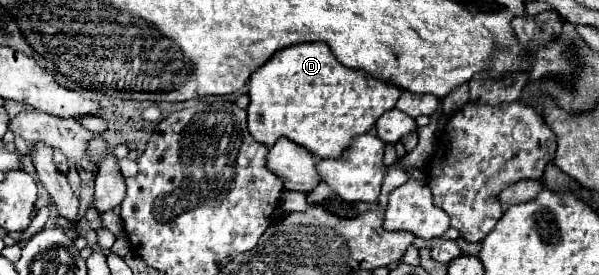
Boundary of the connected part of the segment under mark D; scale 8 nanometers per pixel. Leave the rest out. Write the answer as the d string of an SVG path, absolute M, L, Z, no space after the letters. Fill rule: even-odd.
M295 44L279 50L267 64L263 64L249 80L249 132L251 136L265 144L273 146L279 138L289 138L291 142L307 148L317 158L341 158L343 152L351 146L353 136L367 134L377 118L387 110L395 108L401 90L397 86L375 80L365 72L355 72L343 66L327 44Z

